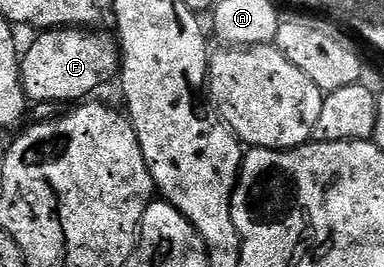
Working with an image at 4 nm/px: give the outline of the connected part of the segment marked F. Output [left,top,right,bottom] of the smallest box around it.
[20,27,120,105]

